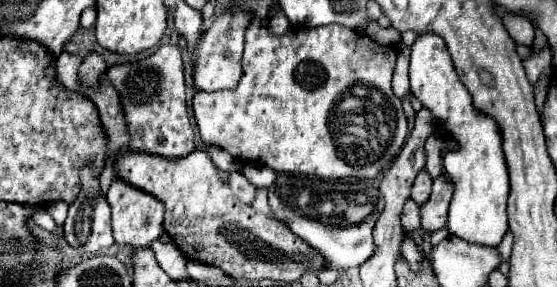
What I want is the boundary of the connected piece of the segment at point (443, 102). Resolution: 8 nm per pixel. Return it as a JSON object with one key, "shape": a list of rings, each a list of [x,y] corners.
{"shape":[[[425,33],[417,37],[411,47],[409,79],[413,95],[433,113],[441,129],[451,133],[451,139],[457,143],[457,149],[447,151],[443,157],[443,169],[455,187],[449,203],[449,233],[467,243],[497,247],[507,233],[509,197],[509,177],[507,163],[503,161],[503,137],[499,137],[499,125],[495,125],[491,117],[475,113],[471,95],[459,80],[445,42],[439,35]]]}

